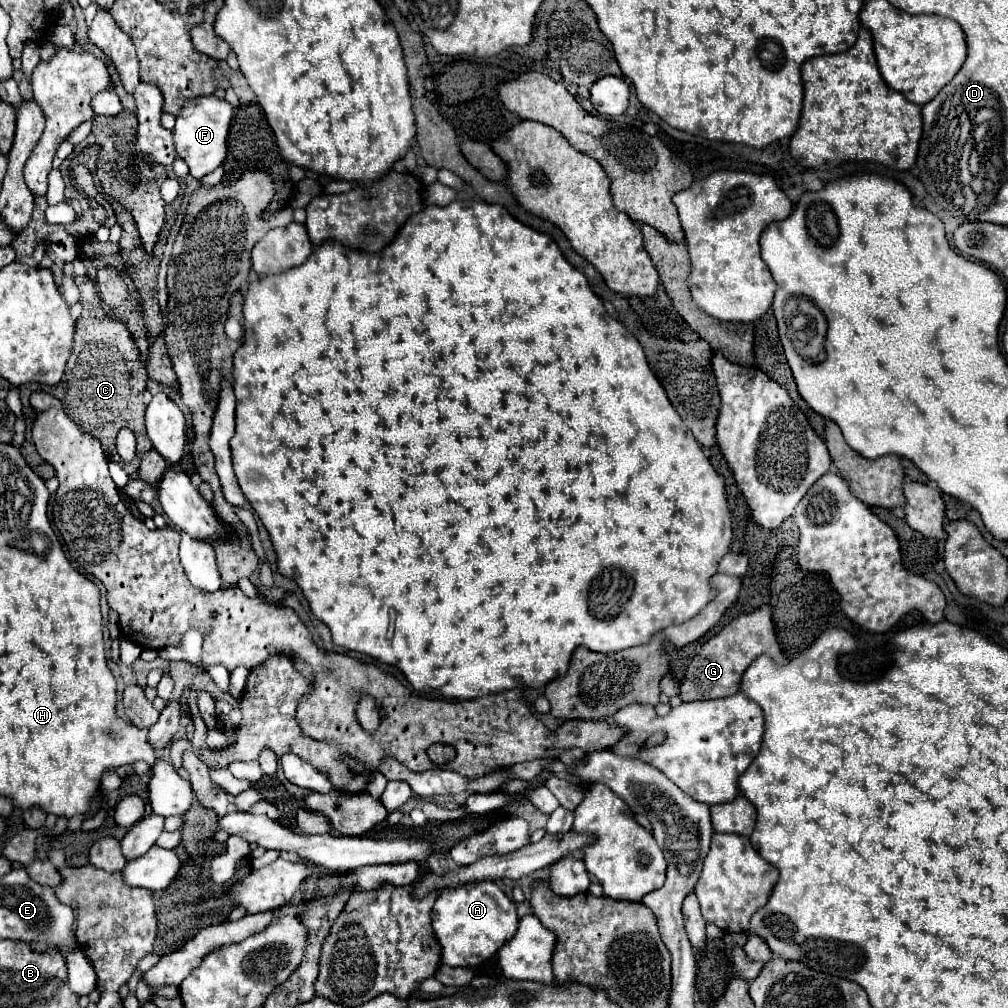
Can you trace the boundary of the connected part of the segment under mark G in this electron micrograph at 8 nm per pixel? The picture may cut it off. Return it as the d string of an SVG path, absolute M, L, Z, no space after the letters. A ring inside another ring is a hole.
M762 605L762 607L754 609L752 613L738 615L716 637L712 637L710 641L706 641L702 645L700 653L690 661L690 665L684 673L684 683L680 687L682 701L724 699L724 697L738 693L738 685L740 685L740 677L742 677L744 669L762 653L770 655L776 663L788 661L776 641L768 605Z

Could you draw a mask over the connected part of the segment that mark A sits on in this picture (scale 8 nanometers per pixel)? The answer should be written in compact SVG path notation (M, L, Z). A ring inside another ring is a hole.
M494 881L464 883L444 889L438 895L432 913L432 929L442 945L442 963L450 967L478 967L490 959L518 927L516 905Z

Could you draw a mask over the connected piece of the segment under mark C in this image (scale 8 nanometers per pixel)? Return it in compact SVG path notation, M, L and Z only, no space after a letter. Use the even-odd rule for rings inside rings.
M76 279L76 285L80 287L80 303L82 303L82 315L76 321L76 331L74 331L74 347L72 355L66 363L64 377L58 385L48 387L40 385L42 391L54 393L62 403L64 409L82 429L90 435L94 435L102 447L104 455L116 463L122 465L122 469L136 477L138 473L138 459L152 447L146 427L144 427L144 403L142 403L142 391L146 387L148 375L144 369L144 363L140 359L138 347L126 329L124 323L108 317L108 313L102 309L98 291L94 289L90 279ZM122 427L130 427L136 433L138 439L138 453L136 461L124 463L120 455L116 453L116 433Z

